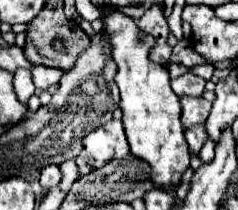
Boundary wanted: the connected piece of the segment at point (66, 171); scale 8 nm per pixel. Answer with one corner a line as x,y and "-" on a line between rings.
69,159
69,161
61,163
59,169
61,169
61,183
59,183
59,189
65,191
65,193
69,193
71,185
73,185
73,183
77,181
77,177
79,177
79,167
77,167
75,159

